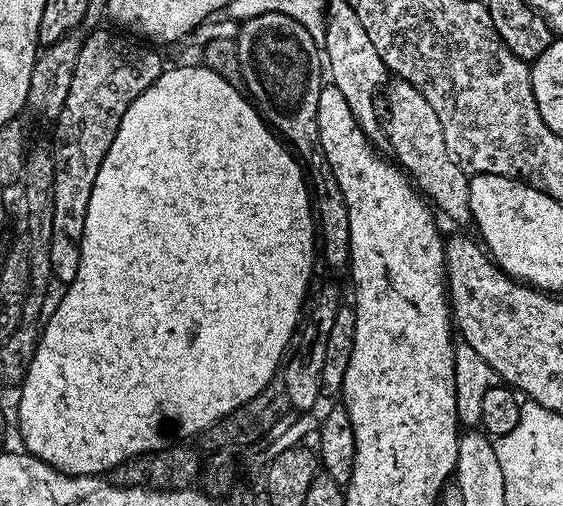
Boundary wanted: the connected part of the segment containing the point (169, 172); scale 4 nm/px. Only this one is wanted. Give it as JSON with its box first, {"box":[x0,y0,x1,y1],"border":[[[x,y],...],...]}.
{"box":[17,63,315,477],"border":[[[196,63],[166,68],[155,83],[151,83],[151,87],[127,107],[127,115],[123,115],[119,123],[111,151],[107,151],[103,167],[99,167],[99,175],[95,175],[95,187],[91,187],[91,203],[87,203],[87,219],[81,236],[79,271],[62,292],[55,315],[44,322],[30,369],[19,386],[21,402],[17,405],[17,421],[21,424],[24,452],[33,454],[69,477],[96,477],[108,474],[117,465],[141,453],[165,448],[171,439],[176,438],[173,437],[176,433],[181,436],[178,438],[189,439],[185,437],[209,431],[209,421],[214,421],[213,417],[225,417],[242,407],[278,376],[283,358],[294,340],[301,304],[309,289],[313,253],[315,257],[315,214],[311,189],[298,158],[282,144],[278,134],[251,104],[250,98],[231,87],[208,66]]]}

